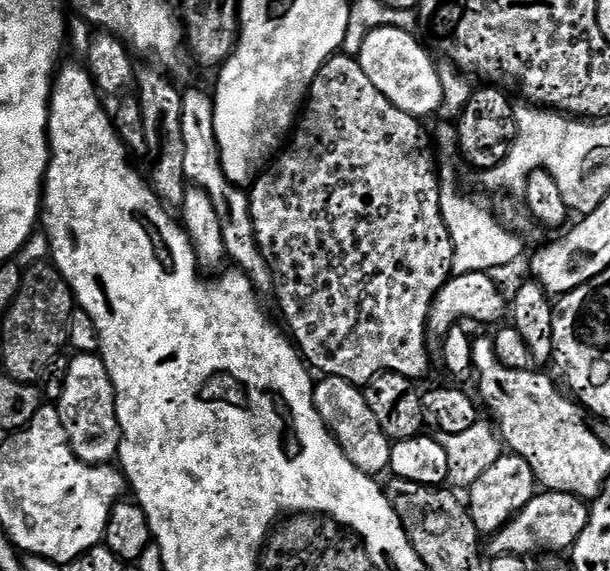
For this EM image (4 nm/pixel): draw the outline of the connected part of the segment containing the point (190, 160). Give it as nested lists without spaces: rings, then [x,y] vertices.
[[[188,90],[183,92],[181,102],[181,135],[185,142],[185,174],[194,187],[205,190],[217,209],[217,219],[221,222],[221,234],[225,234],[225,250],[230,263],[238,271],[255,283],[260,293],[270,293],[273,288],[271,268],[255,237],[255,227],[251,217],[251,202],[248,193],[225,178],[221,166],[221,154],[217,146],[215,129],[215,102],[210,91]]]

